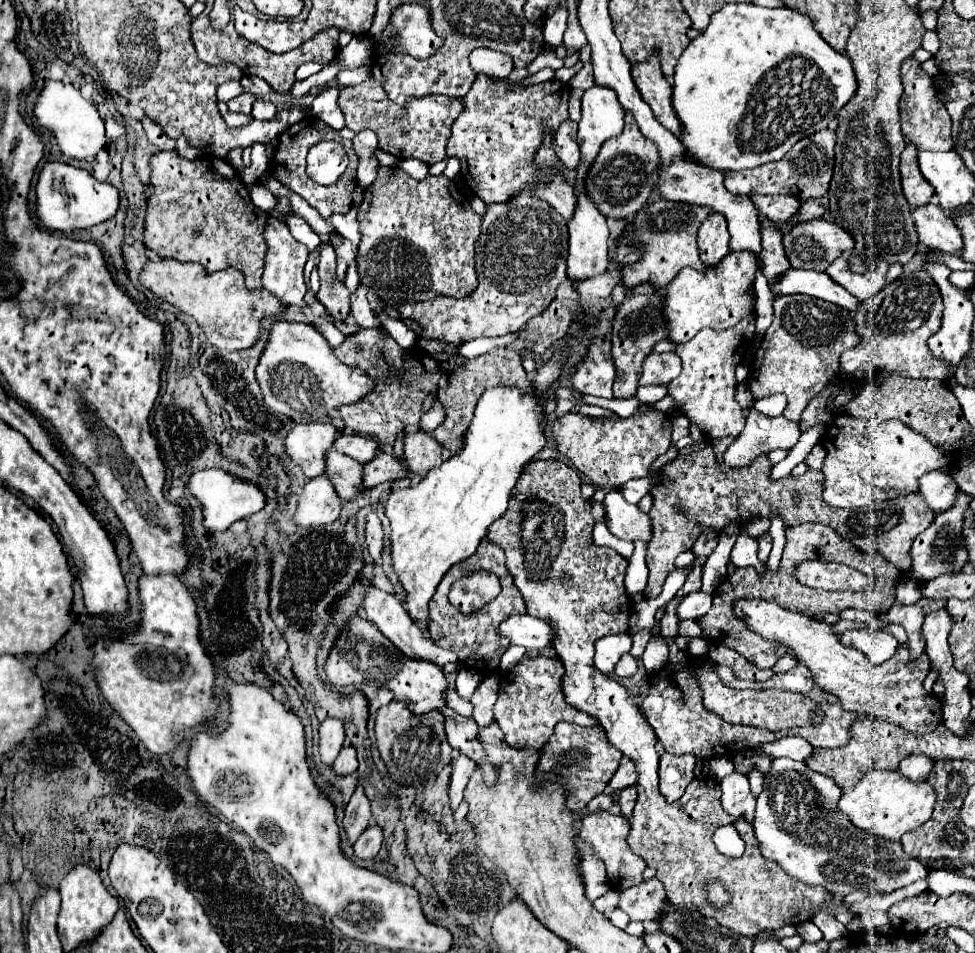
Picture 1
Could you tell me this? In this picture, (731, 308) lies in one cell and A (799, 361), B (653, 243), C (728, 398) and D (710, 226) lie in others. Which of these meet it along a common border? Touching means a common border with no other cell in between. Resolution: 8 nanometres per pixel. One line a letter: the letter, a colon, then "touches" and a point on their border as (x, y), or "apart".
A: apart
B: touches (683, 268)
C: touches (716, 330)
D: touches (721, 260)

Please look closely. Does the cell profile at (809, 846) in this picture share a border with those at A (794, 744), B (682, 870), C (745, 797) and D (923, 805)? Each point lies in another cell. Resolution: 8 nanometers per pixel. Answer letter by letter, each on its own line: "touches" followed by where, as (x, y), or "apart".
A: touches (797, 760)
B: touches (785, 872)
C: touches (754, 809)
D: touches (858, 827)

